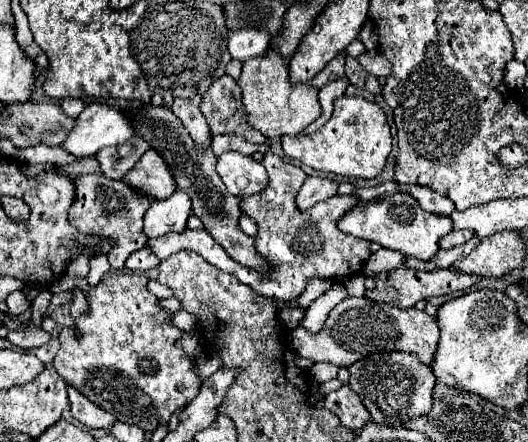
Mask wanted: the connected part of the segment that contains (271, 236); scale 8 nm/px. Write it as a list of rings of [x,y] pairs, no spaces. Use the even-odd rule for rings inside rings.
[[[265,152],[263,166],[267,168],[269,184],[265,186],[265,190],[243,198],[241,212],[253,218],[259,228],[255,236],[255,246],[257,252],[265,258],[265,262],[269,262],[269,274],[257,274],[257,270],[249,270],[247,266],[239,266],[239,262],[233,262],[229,254],[225,254],[225,250],[221,250],[221,246],[205,230],[187,228],[181,234],[165,234],[161,238],[147,240],[145,246],[149,246],[159,260],[165,260],[181,250],[193,250],[215,268],[237,276],[237,280],[243,284],[249,284],[255,292],[267,298],[283,300],[287,304],[297,302],[299,296],[305,292],[307,282],[313,278],[327,278],[331,282],[343,284],[351,276],[355,276],[371,254],[369,242],[343,234],[337,228],[337,222],[347,214],[347,210],[357,206],[361,200],[357,196],[335,196],[333,200],[321,202],[309,210],[297,210],[295,196],[297,190],[303,186],[307,174],[301,168],[275,156],[273,152]]]

